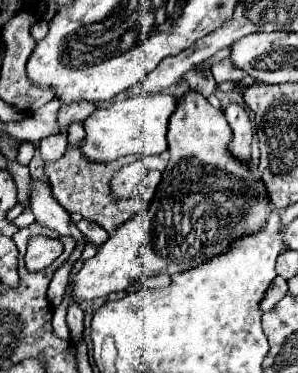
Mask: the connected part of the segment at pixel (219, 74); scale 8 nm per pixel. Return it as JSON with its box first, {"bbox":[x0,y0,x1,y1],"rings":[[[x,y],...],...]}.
{"bbox":[211,57,247,83],"rings":[[[229,57],[223,59],[223,61],[219,61],[219,63],[215,63],[215,65],[211,67],[211,75],[213,75],[213,79],[215,79],[217,83],[225,83],[225,81],[237,83],[237,81],[241,81],[241,79],[247,77],[245,71],[241,71],[239,67],[235,69],[235,65],[231,63]]]}

